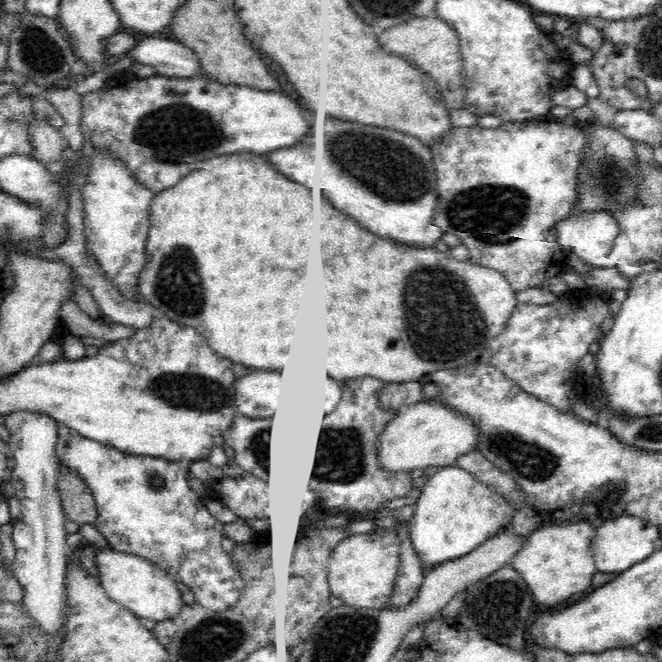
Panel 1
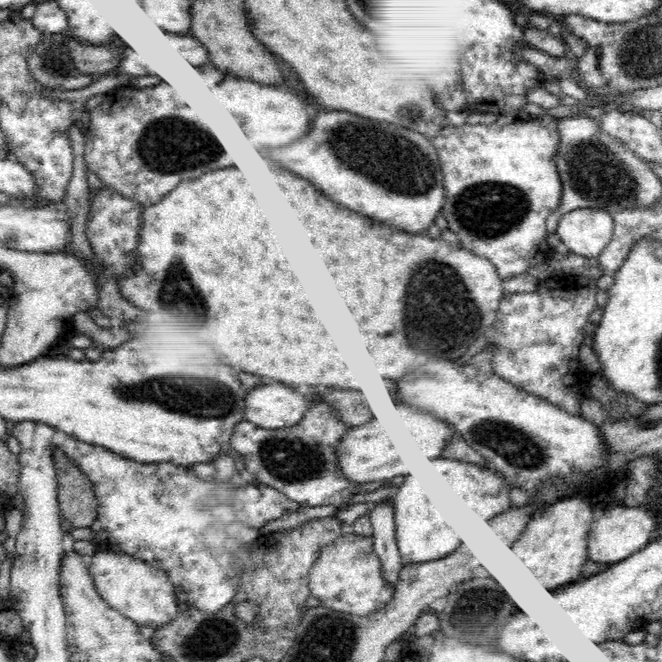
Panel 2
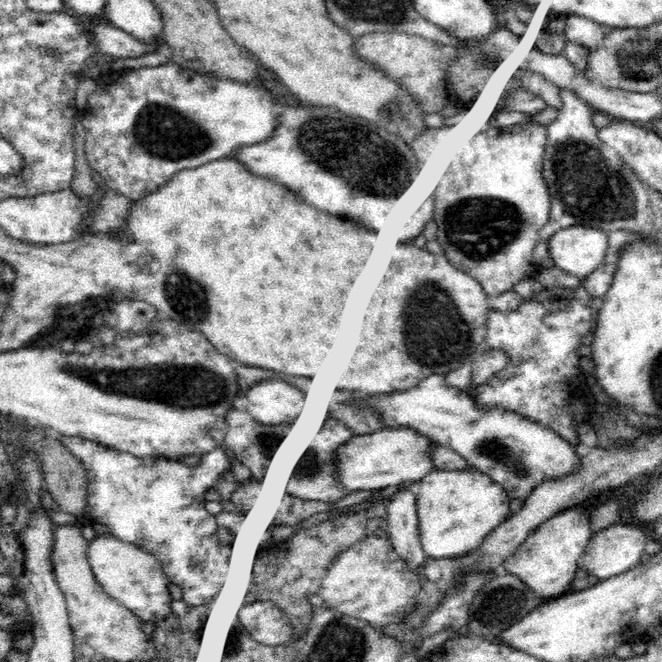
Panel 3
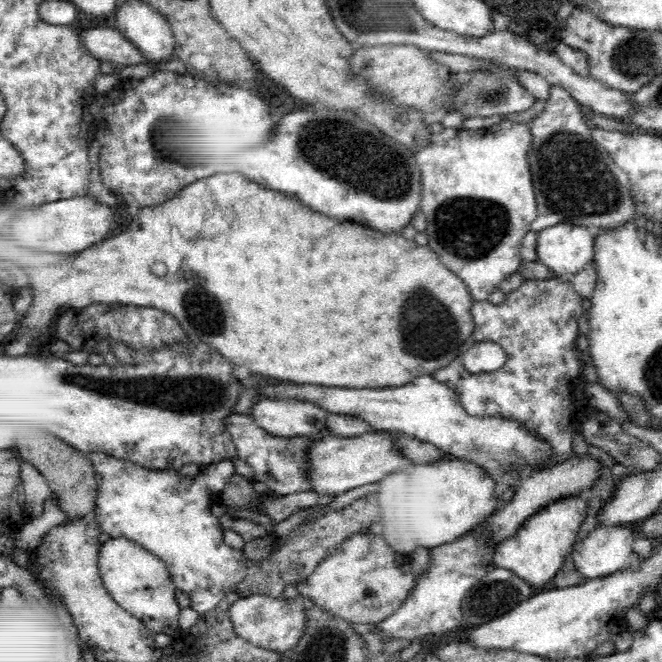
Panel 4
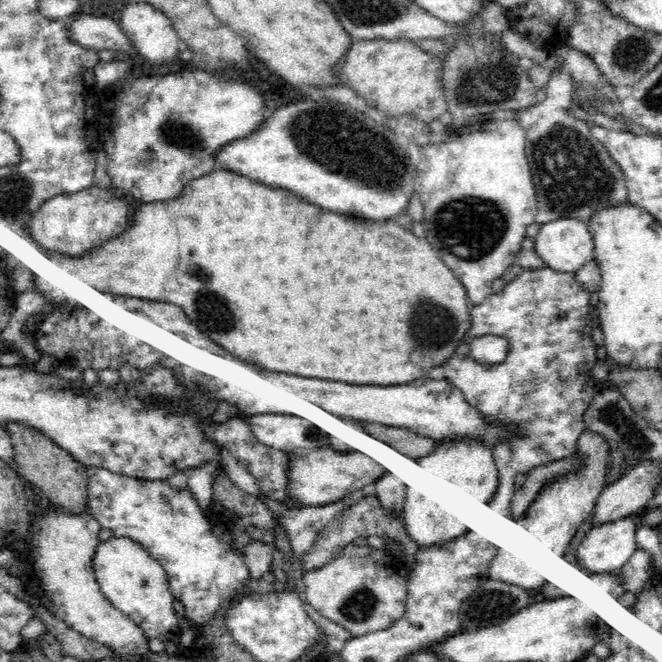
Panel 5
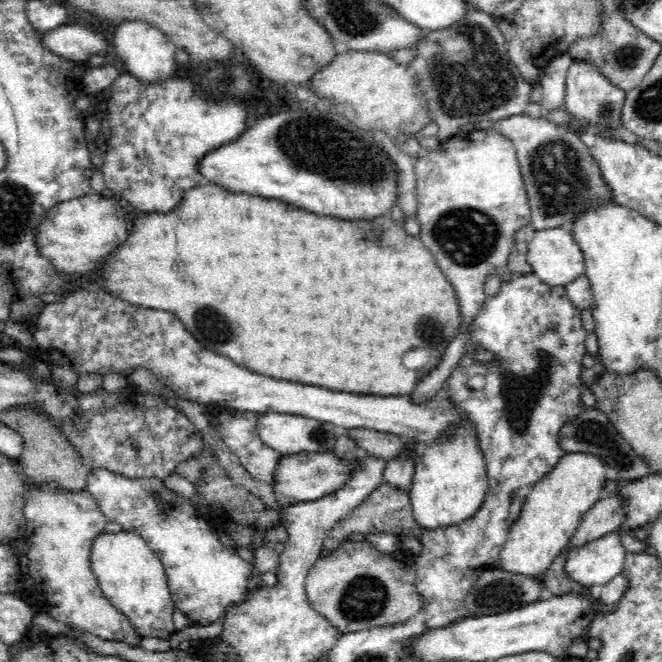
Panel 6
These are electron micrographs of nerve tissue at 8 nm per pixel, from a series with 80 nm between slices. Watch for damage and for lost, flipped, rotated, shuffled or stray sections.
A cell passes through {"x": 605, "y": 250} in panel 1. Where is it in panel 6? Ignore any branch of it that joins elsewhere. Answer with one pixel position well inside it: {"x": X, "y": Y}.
{"x": 554, "y": 256}

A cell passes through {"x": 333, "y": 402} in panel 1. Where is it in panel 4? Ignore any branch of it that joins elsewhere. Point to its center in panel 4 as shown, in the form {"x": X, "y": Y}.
{"x": 280, "y": 417}

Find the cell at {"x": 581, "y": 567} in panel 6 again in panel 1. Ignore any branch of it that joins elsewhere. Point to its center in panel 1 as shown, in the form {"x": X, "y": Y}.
{"x": 621, "y": 542}

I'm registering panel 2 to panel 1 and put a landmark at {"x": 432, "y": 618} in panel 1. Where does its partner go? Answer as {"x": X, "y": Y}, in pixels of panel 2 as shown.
{"x": 412, "y": 623}

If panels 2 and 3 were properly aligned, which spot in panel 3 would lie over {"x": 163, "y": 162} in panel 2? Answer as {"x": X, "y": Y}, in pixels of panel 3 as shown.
{"x": 161, "y": 147}

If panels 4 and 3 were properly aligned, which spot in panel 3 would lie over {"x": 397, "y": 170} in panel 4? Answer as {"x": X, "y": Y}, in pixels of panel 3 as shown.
{"x": 388, "y": 165}

